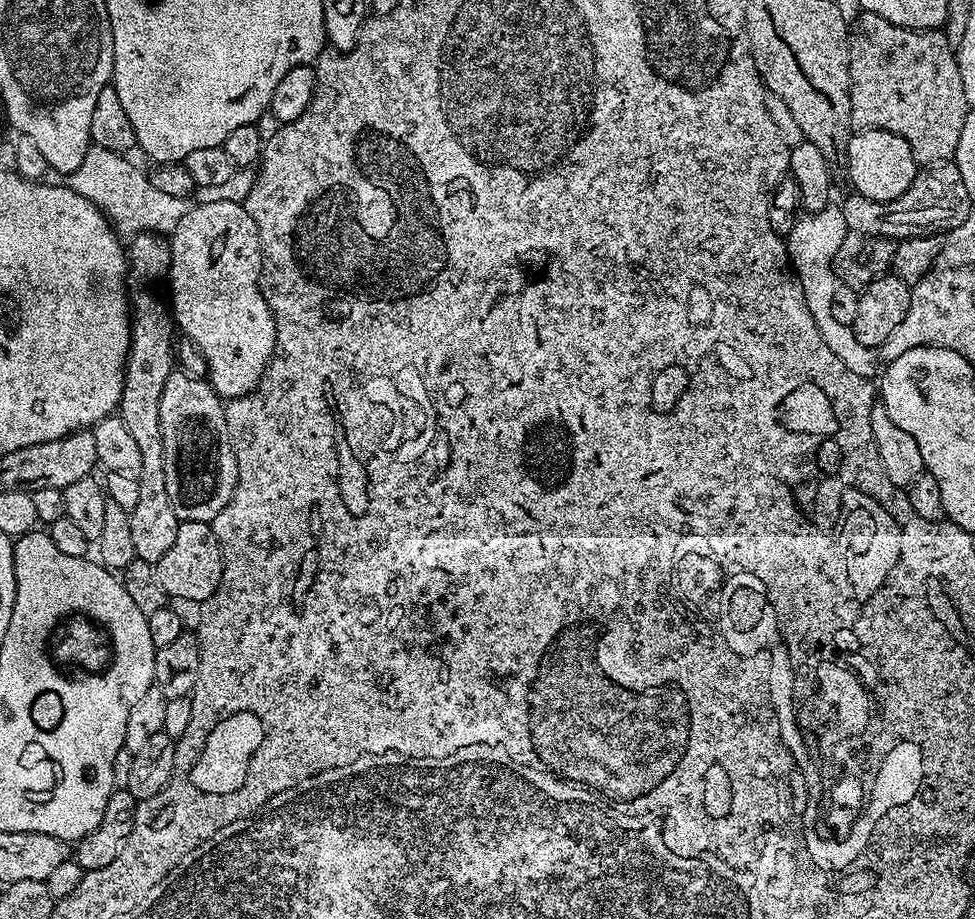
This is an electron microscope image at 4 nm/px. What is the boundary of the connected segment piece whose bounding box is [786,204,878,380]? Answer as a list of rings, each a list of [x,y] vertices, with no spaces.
[[[833,204],[804,218],[799,217],[786,233],[788,258],[798,282],[802,286],[802,294],[806,294],[806,306],[810,306],[810,318],[814,318],[814,326],[818,326],[818,334],[822,334],[822,342],[830,346],[830,350],[858,378],[872,380],[877,375],[877,349],[862,346],[854,334],[851,324],[843,324],[834,319],[830,306],[834,290],[838,283],[834,270],[834,254],[838,254],[838,246],[842,246],[842,238],[846,238],[848,227],[839,205]]]

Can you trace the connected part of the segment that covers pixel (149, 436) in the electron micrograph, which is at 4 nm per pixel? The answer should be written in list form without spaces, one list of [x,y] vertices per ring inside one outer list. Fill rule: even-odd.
[[[140,288],[133,291],[130,296],[130,315],[132,317],[132,337],[128,347],[128,361],[124,363],[124,381],[122,382],[122,394],[120,395],[120,407],[118,414],[122,422],[135,439],[138,451],[142,454],[142,466],[138,473],[140,485],[138,486],[138,503],[134,510],[129,512],[130,531],[134,541],[134,550],[137,560],[145,560],[153,566],[170,550],[174,538],[178,534],[180,521],[174,514],[174,506],[170,506],[170,494],[166,494],[166,466],[164,465],[164,443],[162,442],[162,418],[160,417],[160,403],[162,402],[162,390],[166,390],[166,378],[174,370],[172,364],[172,332],[174,333],[174,321],[167,303],[164,304],[152,292]]]

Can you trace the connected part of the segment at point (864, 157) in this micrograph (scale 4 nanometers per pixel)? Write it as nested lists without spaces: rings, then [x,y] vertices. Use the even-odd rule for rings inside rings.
[[[865,128],[850,138],[848,147],[848,167],[846,177],[853,184],[855,195],[865,196],[874,202],[890,202],[902,194],[914,182],[918,165],[910,150],[910,142],[898,134],[886,130]]]

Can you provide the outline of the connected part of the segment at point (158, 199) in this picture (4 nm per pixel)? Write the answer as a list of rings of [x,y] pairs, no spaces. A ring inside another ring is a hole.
[[[89,147],[81,160],[81,165],[73,172],[67,173],[67,187],[82,194],[82,198],[94,202],[107,216],[109,224],[117,233],[172,233],[178,226],[178,222],[182,222],[182,214],[188,212],[189,201],[185,197],[171,196],[162,190],[157,190],[152,185],[149,173],[139,172],[128,159],[127,155],[112,150]]]

